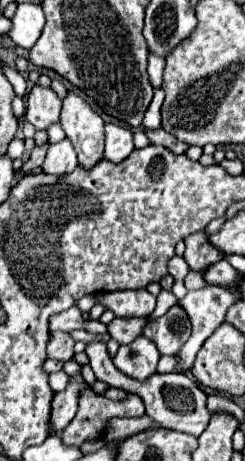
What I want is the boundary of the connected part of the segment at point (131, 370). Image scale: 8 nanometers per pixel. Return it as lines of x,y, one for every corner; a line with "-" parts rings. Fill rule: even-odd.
140,335
132,343
120,345
114,357
114,365
130,379
146,381
156,373
158,359
160,359
160,353
154,347
154,343
150,343
150,339

